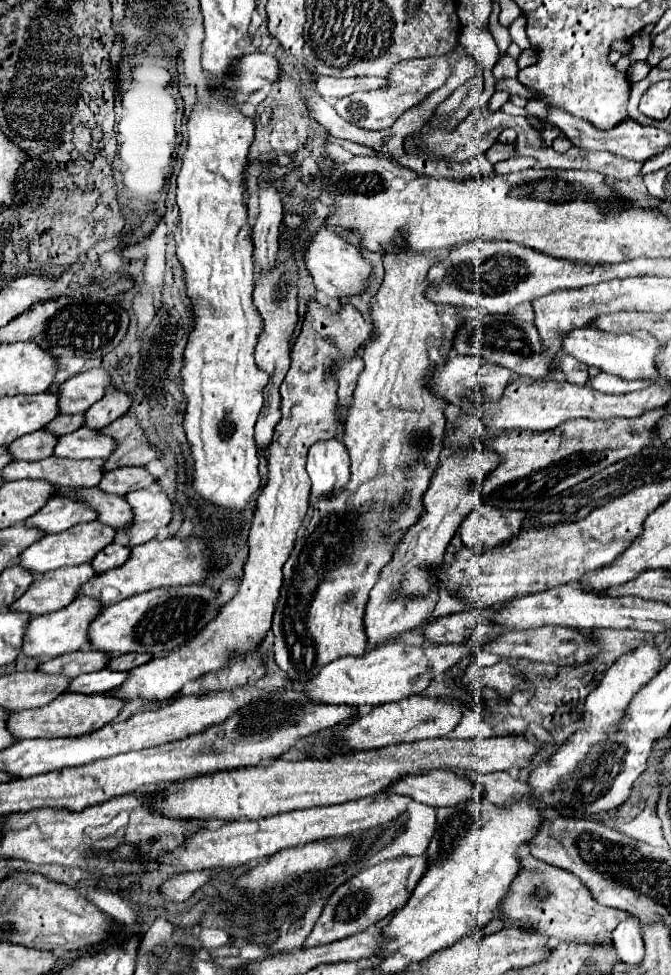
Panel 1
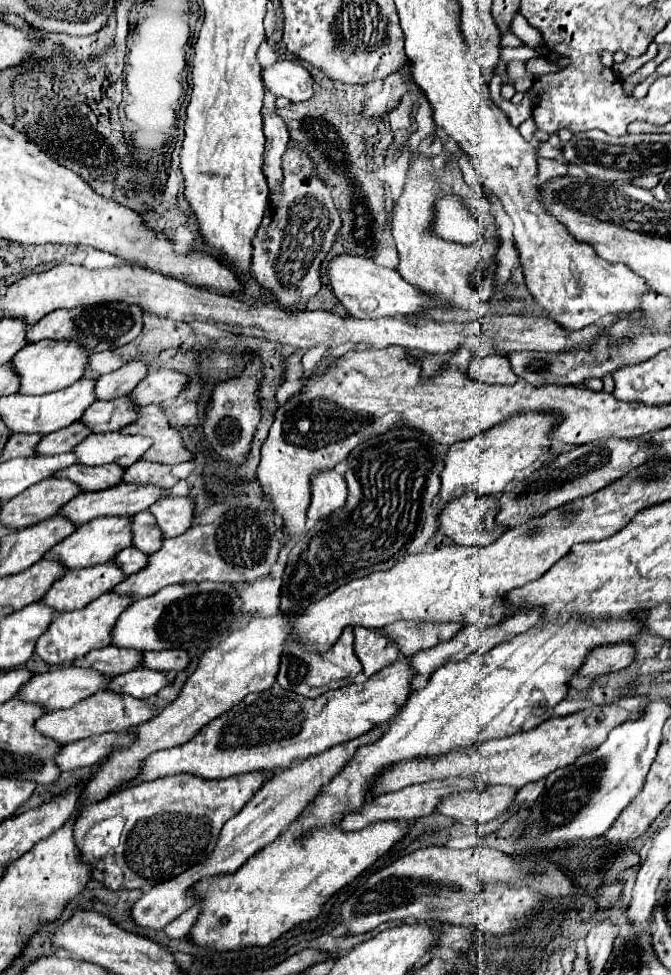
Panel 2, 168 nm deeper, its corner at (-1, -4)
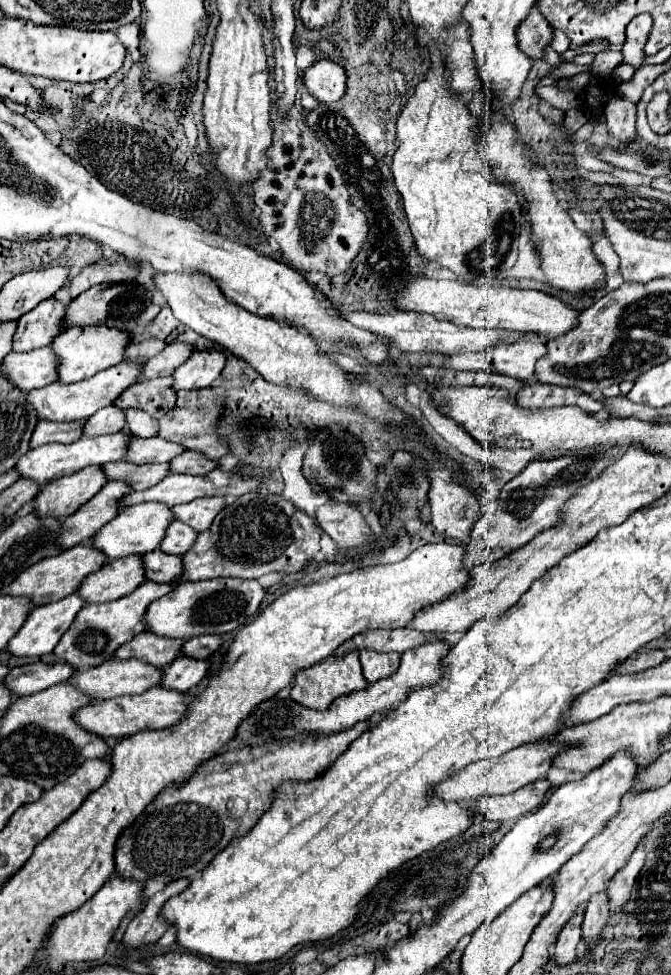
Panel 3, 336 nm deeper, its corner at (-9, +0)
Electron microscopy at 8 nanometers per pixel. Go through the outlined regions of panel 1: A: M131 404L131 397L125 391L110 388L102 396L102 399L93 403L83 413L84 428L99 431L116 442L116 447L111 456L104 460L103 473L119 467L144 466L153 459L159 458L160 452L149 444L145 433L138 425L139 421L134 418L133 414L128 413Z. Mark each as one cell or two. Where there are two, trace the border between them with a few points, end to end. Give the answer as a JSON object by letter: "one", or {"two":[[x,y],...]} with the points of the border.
{"A":{"two":[[127,413],[107,424],[101,431]]}}

